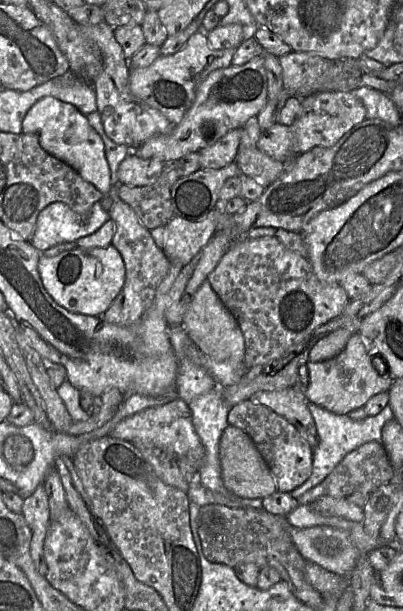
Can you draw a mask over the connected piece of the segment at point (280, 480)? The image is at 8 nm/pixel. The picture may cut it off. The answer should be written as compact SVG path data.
M247 399L231 407L227 422L245 431L253 440L273 474L277 491L290 492L311 475L313 448L293 424L272 409L254 399Z

